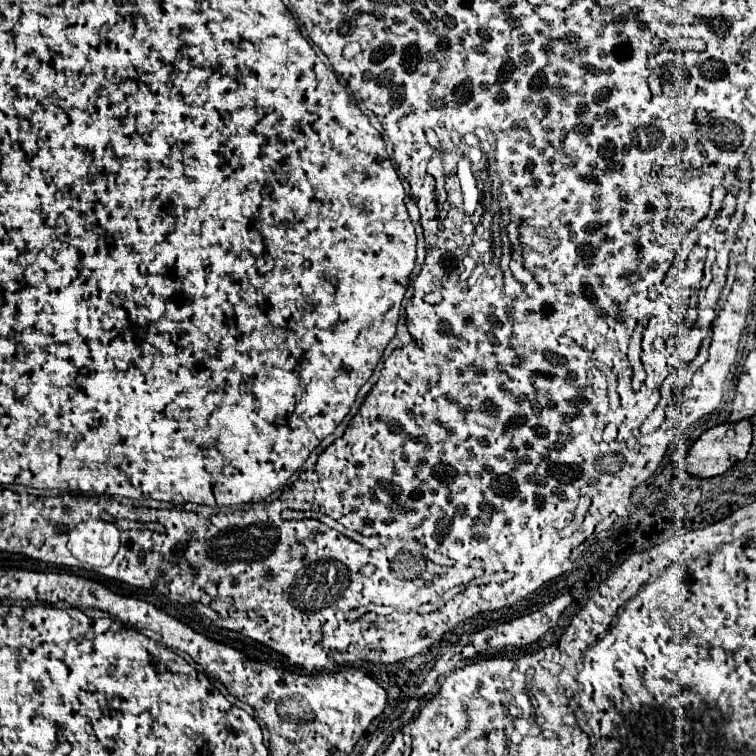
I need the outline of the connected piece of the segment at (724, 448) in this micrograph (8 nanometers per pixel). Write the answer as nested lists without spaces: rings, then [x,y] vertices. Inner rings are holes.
[[[737,421],[737,425],[721,423],[705,431],[687,451],[685,459],[685,471],[699,479],[709,479],[715,475],[723,475],[731,465],[737,461],[743,461],[747,457],[751,445],[751,423],[749,421]]]

